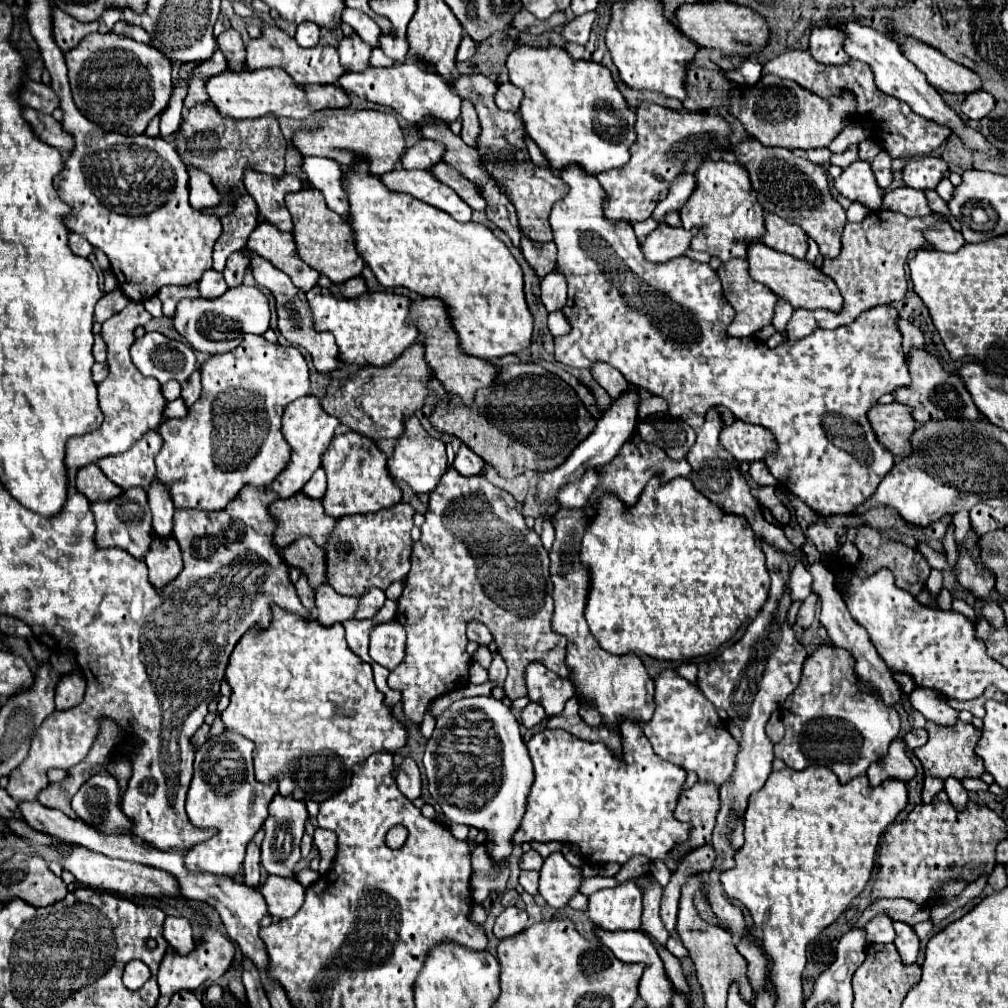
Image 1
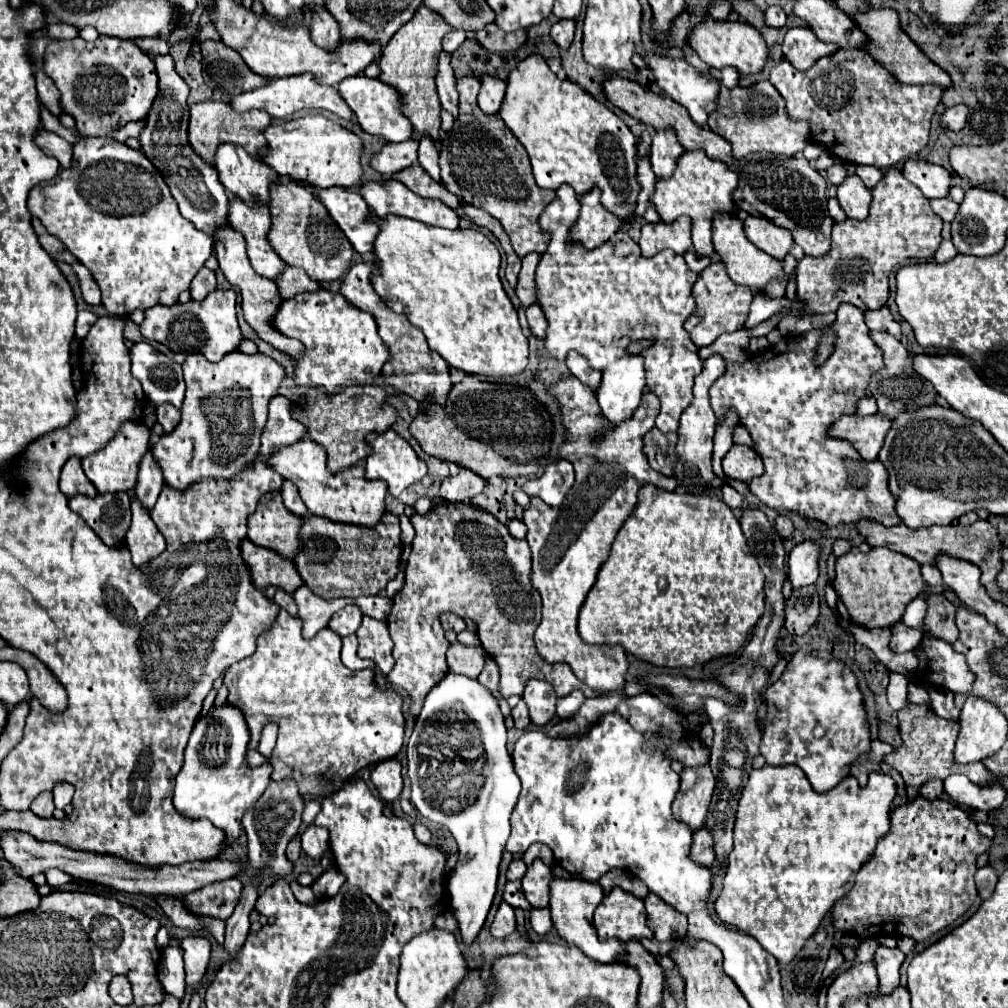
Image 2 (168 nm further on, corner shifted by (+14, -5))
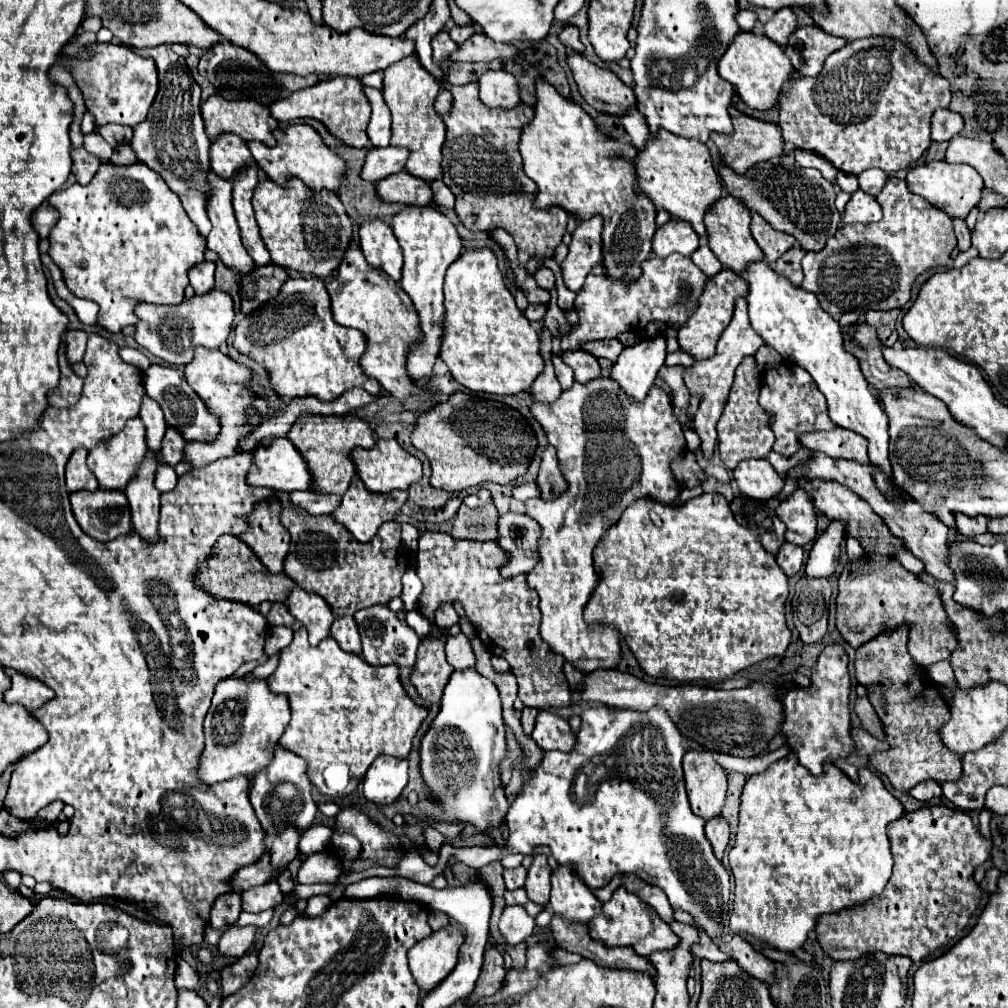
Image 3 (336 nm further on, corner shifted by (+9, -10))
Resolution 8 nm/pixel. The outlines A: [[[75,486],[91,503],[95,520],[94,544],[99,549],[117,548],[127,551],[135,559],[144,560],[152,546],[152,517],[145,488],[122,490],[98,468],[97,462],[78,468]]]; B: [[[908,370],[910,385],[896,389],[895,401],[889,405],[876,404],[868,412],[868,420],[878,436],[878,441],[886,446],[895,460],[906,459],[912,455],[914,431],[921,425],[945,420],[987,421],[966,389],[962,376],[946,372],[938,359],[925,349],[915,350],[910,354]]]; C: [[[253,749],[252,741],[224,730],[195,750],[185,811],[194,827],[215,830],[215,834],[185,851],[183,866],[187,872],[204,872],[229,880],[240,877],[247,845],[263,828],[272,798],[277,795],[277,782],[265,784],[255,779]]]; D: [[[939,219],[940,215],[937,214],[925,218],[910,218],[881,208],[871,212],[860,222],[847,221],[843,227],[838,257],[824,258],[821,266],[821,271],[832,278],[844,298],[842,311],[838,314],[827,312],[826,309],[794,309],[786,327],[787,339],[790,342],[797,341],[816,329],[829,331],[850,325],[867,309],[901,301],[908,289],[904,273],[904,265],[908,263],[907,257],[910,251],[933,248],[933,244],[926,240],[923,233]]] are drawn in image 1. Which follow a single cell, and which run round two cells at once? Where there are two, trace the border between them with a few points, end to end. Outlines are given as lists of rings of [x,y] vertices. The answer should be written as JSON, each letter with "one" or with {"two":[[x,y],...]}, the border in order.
{"A":{"two":[[123,491],[113,499],[97,501],[91,504]]},"B":{"two":[[895,401],[902,402],[912,409],[911,415],[918,426]]},"C":"one","D":"one"}

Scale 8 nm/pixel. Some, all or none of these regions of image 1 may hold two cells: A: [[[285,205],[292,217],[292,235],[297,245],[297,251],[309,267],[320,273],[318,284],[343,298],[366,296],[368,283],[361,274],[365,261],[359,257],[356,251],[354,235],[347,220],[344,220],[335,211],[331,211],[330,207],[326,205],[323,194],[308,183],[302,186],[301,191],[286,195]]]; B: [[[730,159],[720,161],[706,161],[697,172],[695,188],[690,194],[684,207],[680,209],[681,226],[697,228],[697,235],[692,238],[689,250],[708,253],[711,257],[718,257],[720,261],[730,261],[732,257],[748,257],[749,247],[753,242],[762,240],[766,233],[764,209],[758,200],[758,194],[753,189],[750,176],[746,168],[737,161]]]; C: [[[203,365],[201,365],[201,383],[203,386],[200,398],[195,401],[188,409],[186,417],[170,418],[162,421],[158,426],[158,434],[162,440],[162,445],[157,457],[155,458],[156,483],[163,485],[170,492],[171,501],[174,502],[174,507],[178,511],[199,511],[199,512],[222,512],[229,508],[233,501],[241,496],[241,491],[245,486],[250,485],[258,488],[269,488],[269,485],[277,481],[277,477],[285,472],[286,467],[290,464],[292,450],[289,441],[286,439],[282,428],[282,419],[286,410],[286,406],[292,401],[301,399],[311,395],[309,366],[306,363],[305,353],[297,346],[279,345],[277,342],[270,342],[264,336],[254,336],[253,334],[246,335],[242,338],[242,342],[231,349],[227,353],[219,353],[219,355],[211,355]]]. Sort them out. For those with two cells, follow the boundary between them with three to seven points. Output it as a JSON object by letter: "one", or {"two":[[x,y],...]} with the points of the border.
{"A":{"two":[[360,274],[338,283],[333,282],[324,275],[321,276]]},"B":"one","C":"one"}

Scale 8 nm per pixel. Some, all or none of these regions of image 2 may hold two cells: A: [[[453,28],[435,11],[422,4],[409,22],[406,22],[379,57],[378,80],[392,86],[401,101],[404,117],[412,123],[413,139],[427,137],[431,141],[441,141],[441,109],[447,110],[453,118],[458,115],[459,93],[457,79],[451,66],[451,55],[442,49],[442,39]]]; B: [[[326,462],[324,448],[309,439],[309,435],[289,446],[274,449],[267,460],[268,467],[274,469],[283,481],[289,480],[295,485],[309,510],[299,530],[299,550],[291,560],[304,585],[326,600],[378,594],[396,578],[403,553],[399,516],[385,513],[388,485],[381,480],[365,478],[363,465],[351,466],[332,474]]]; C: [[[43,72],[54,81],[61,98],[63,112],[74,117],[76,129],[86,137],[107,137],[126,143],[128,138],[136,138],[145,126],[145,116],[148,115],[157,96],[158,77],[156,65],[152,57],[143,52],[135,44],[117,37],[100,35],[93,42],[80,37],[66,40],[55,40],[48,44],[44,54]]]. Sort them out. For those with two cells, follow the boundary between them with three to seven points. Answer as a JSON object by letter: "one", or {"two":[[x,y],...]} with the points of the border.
{"A":{"two":[[441,48],[436,55],[434,77],[436,96],[441,108]]},"B":{"two":[[384,512],[381,518],[369,527],[332,521],[319,515],[309,514]]},"C":{"two":[[144,119],[129,121],[119,128],[113,129],[107,135]]}}

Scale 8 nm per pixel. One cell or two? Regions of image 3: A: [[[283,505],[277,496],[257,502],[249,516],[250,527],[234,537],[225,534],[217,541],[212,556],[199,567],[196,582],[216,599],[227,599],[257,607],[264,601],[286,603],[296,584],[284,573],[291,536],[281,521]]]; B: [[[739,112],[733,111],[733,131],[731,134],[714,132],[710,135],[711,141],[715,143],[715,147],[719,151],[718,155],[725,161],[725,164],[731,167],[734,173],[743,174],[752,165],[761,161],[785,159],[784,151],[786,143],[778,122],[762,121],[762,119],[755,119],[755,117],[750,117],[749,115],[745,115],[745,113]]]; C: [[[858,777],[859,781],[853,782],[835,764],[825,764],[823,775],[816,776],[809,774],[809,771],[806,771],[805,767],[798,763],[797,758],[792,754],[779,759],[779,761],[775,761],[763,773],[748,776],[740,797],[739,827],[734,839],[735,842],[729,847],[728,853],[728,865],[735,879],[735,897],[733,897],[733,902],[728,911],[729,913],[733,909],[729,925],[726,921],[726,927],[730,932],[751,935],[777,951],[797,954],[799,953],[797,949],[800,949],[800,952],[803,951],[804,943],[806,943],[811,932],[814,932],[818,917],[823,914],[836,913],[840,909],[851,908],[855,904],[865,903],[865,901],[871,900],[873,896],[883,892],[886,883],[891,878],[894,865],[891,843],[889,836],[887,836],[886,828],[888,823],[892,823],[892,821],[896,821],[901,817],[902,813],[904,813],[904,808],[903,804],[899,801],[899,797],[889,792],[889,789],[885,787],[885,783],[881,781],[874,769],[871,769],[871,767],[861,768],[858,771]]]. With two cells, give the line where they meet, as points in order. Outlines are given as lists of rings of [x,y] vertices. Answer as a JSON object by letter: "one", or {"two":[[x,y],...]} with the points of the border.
{"A":{"two":[[238,538],[252,550],[260,562],[269,570],[275,573],[283,572]]},"B":"one","C":"one"}

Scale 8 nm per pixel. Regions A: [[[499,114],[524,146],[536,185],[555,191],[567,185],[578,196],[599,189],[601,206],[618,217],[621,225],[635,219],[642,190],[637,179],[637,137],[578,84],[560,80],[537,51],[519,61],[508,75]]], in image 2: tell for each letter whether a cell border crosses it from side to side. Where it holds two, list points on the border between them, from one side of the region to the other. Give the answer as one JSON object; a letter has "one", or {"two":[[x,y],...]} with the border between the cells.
{"A":"one"}

